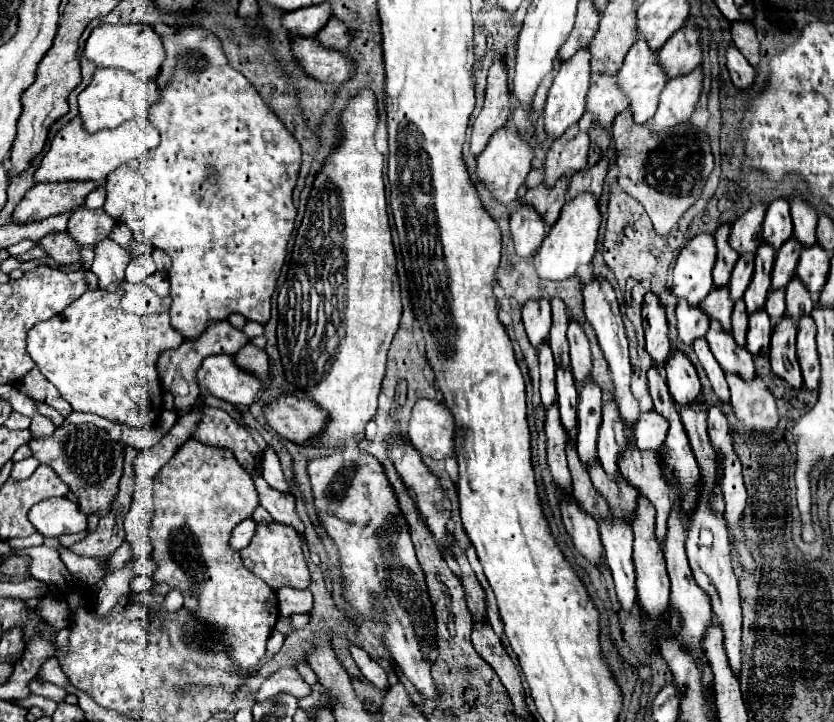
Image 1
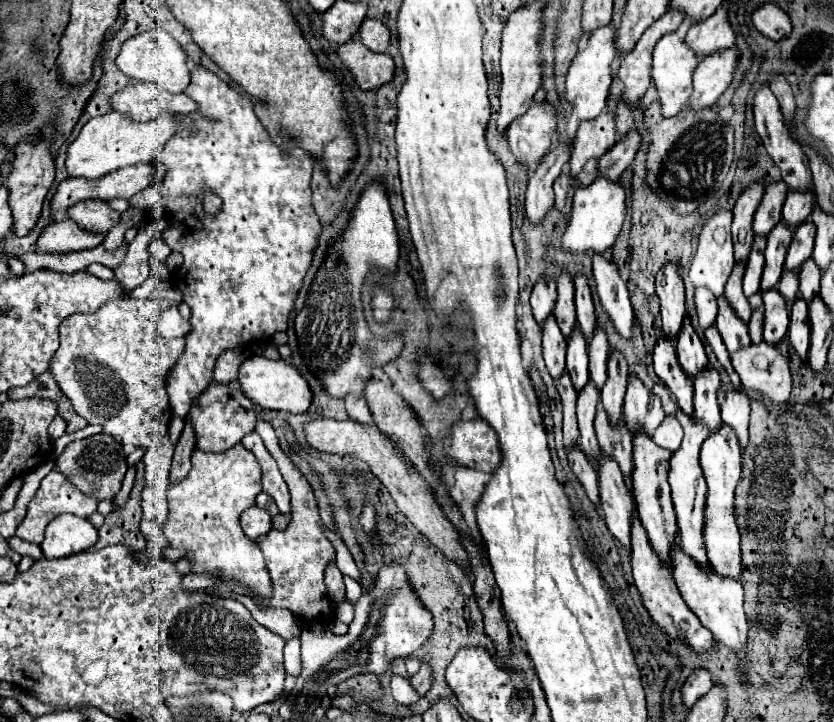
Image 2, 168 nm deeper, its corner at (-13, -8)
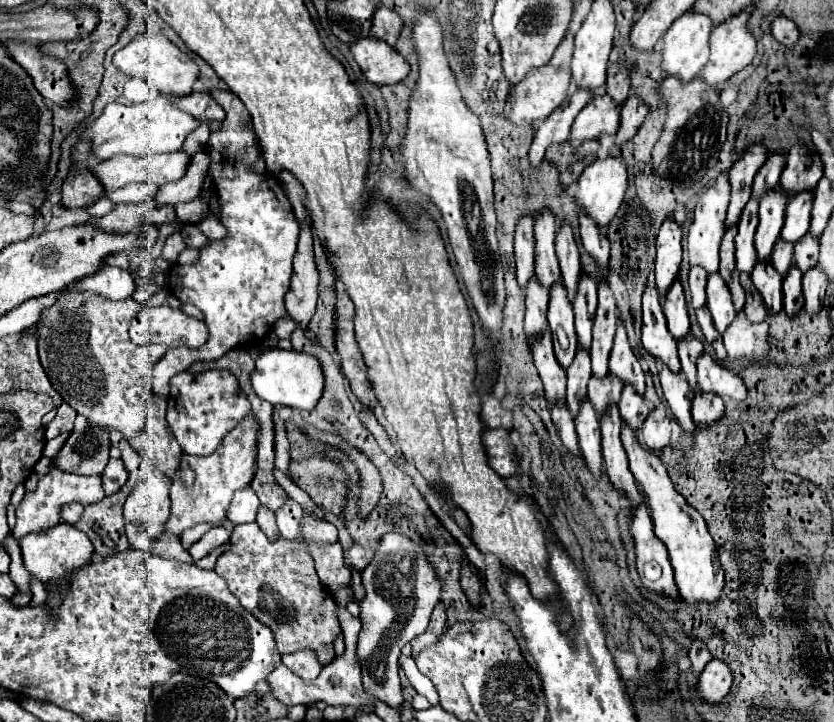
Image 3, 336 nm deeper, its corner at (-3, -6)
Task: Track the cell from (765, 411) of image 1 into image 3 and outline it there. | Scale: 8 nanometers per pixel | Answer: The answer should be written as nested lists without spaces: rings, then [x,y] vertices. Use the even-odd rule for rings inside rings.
[[[744,312],[738,314],[738,318],[730,324],[730,328],[724,332],[722,338],[724,338],[728,358],[734,364],[740,358],[754,360],[754,362],[760,364],[770,354],[768,322],[752,324],[752,322],[746,320]]]

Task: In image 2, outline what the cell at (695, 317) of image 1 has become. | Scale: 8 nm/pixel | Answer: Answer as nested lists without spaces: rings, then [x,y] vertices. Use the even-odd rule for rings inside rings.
[[[696,288],[696,310],[698,310],[698,322],[702,328],[708,328],[716,320],[716,296],[708,288]]]

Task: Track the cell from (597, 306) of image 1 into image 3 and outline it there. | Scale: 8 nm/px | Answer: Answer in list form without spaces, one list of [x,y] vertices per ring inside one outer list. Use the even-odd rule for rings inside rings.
[[[580,214],[580,240],[584,250],[594,260],[594,264],[600,268],[608,268],[610,242],[586,214]]]

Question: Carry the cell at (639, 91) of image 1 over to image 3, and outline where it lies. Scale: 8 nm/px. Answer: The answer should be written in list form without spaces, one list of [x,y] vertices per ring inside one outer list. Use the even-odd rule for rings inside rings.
[[[686,12],[684,16],[680,16],[662,36],[662,62],[660,68],[664,72],[664,76],[678,76],[680,82],[690,82],[694,80],[700,70],[704,68],[704,64],[708,62],[708,38],[710,38],[710,30],[712,30],[712,20],[706,18],[704,14],[692,14]]]

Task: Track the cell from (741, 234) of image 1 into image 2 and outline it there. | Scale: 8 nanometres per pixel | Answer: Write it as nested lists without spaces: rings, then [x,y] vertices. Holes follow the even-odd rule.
[[[784,180],[772,182],[766,186],[764,198],[754,214],[754,232],[760,232],[766,236],[776,226],[776,222],[782,216],[782,204],[784,204],[786,192],[788,192],[788,186],[784,184]]]

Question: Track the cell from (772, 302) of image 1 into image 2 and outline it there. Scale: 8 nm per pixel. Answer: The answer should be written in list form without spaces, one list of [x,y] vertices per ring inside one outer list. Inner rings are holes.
[[[784,270],[784,276],[780,278],[778,290],[786,298],[786,302],[792,304],[792,300],[796,300],[796,296],[798,296],[798,272],[796,270]]]

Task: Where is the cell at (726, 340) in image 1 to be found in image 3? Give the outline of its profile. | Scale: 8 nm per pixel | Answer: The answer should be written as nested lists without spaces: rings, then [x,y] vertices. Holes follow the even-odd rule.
[[[710,274],[708,276],[708,286],[706,286],[706,308],[712,314],[714,326],[720,334],[724,334],[724,330],[730,326],[730,322],[734,322],[734,318],[738,316],[738,312],[732,306],[732,296],[730,290],[726,286],[726,282],[722,282],[720,274]]]

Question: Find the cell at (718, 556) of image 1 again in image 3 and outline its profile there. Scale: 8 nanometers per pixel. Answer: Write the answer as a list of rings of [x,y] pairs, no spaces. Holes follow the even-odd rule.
[[[704,392],[694,396],[692,418],[700,430],[708,430],[712,424],[718,424],[722,416],[724,416],[724,404],[720,396],[704,394]]]

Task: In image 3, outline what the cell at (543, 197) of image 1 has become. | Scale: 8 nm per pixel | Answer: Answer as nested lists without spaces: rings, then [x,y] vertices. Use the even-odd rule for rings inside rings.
[[[598,140],[584,142],[584,144],[578,146],[578,148],[572,148],[572,146],[566,142],[566,144],[550,146],[550,148],[546,150],[546,156],[544,156],[544,158],[546,158],[552,166],[556,166],[562,186],[568,188],[572,182],[576,182],[576,178],[578,178],[580,172],[586,168],[586,164],[590,166],[590,164],[596,160],[598,148],[600,148]]]

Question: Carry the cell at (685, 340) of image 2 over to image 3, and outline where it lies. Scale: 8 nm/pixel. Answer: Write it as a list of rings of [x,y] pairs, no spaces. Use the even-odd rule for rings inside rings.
[[[678,280],[672,284],[662,306],[664,306],[664,314],[668,320],[668,330],[670,330],[672,338],[676,338],[676,340],[688,338],[692,334],[692,330],[690,330],[690,322],[688,322],[684,292],[682,292],[682,286]]]

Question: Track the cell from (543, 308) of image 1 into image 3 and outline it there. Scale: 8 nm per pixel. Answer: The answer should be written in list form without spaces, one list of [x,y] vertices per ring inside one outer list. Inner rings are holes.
[[[522,218],[516,226],[514,256],[516,256],[516,278],[522,288],[534,278],[534,222],[532,218]]]

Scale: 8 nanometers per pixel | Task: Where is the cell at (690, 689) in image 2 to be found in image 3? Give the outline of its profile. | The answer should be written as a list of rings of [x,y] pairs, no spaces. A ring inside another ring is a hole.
[[[692,642],[688,656],[690,656],[690,660],[692,660],[692,674],[694,674],[694,676],[700,676],[702,670],[704,670],[704,666],[712,660],[708,648],[706,648],[702,642]]]

